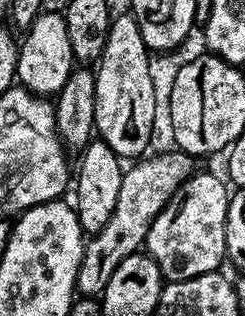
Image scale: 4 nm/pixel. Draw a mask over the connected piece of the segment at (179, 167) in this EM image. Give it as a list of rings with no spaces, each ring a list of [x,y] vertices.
[[[177,148],[171,151],[143,157],[123,171],[119,199],[116,200],[112,217],[98,234],[87,241],[86,251],[80,260],[77,289],[79,295],[101,296],[108,280],[112,280],[112,272],[116,272],[116,268],[120,268],[120,263],[128,260],[128,256],[139,253],[146,243],[152,221],[191,174],[195,173],[197,161],[193,155]]]

